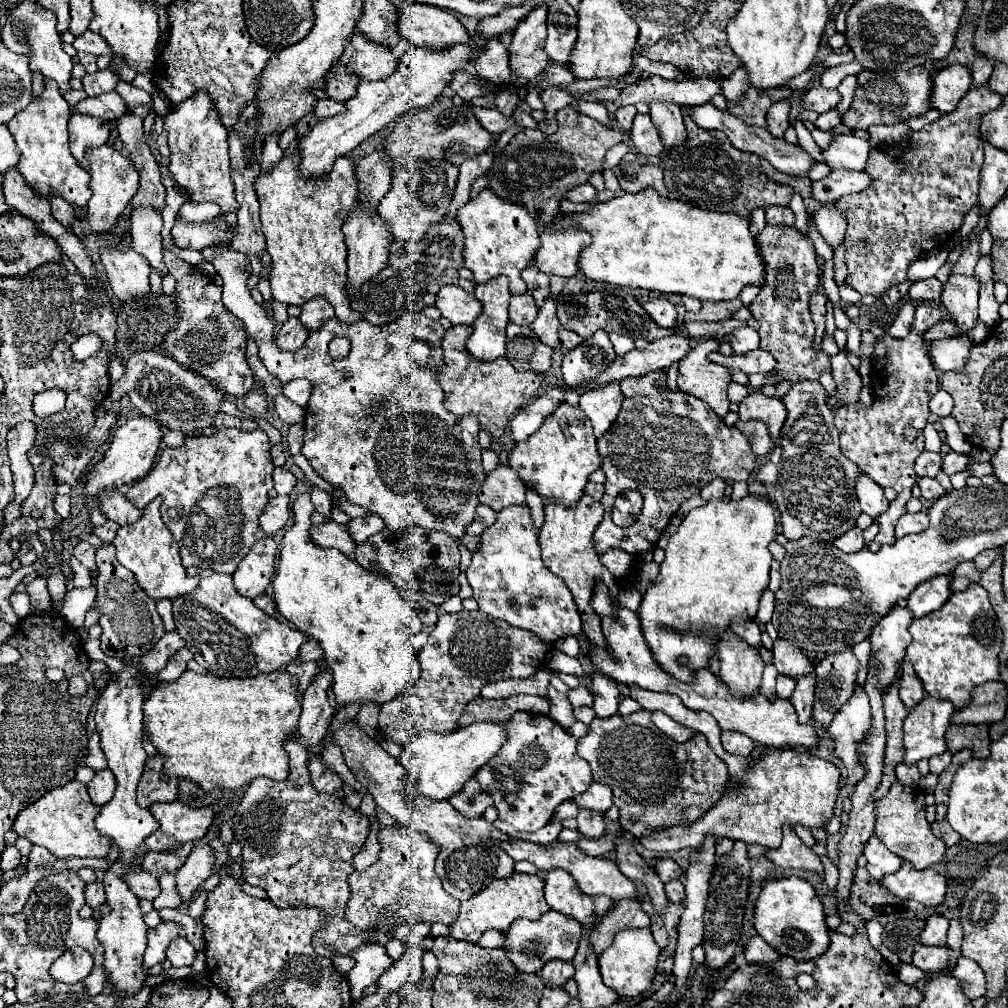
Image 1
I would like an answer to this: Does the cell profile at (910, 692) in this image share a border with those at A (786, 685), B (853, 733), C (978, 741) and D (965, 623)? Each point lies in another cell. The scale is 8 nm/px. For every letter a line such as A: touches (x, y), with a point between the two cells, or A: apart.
A: apart
B: apart
C: apart
D: touches (920, 680)

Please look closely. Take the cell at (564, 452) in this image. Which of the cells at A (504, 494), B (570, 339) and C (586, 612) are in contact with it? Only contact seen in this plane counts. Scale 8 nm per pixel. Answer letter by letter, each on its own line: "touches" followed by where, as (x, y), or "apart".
A: touches (517, 476)
B: apart
C: touches (563, 505)

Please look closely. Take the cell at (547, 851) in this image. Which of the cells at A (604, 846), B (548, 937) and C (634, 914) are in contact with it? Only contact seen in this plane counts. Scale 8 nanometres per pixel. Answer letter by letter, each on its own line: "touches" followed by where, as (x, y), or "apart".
A: touches (587, 854)
B: apart
C: touches (626, 898)

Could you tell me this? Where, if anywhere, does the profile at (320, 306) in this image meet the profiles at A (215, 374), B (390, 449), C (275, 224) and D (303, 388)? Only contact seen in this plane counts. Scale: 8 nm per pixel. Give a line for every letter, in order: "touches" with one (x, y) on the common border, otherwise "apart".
A: apart
B: touches (322, 325)
C: touches (323, 299)
D: apart

